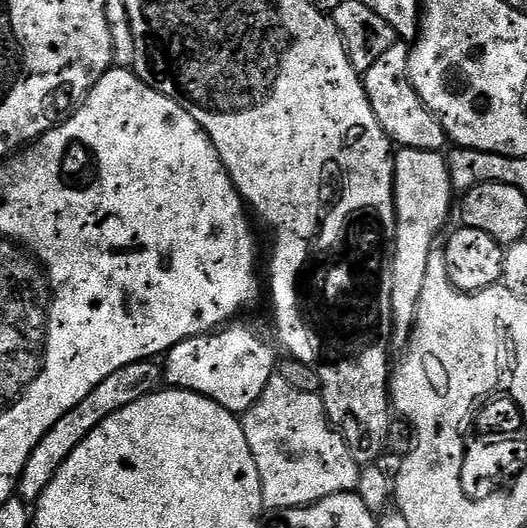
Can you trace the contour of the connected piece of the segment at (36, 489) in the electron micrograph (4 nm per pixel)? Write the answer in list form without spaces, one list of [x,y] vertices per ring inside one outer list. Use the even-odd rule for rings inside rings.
[[[133,361],[125,367],[118,367],[114,373],[103,376],[100,382],[93,386],[92,390],[85,394],[68,412],[61,415],[57,423],[53,423],[49,431],[44,432],[41,439],[36,440],[36,446],[28,452],[28,460],[22,464],[22,470],[18,480],[19,498],[25,501],[39,499],[45,485],[52,480],[52,475],[64,458],[77,447],[106,416],[115,411],[120,411],[126,405],[143,399],[157,390],[162,379],[162,371],[155,362]]]

